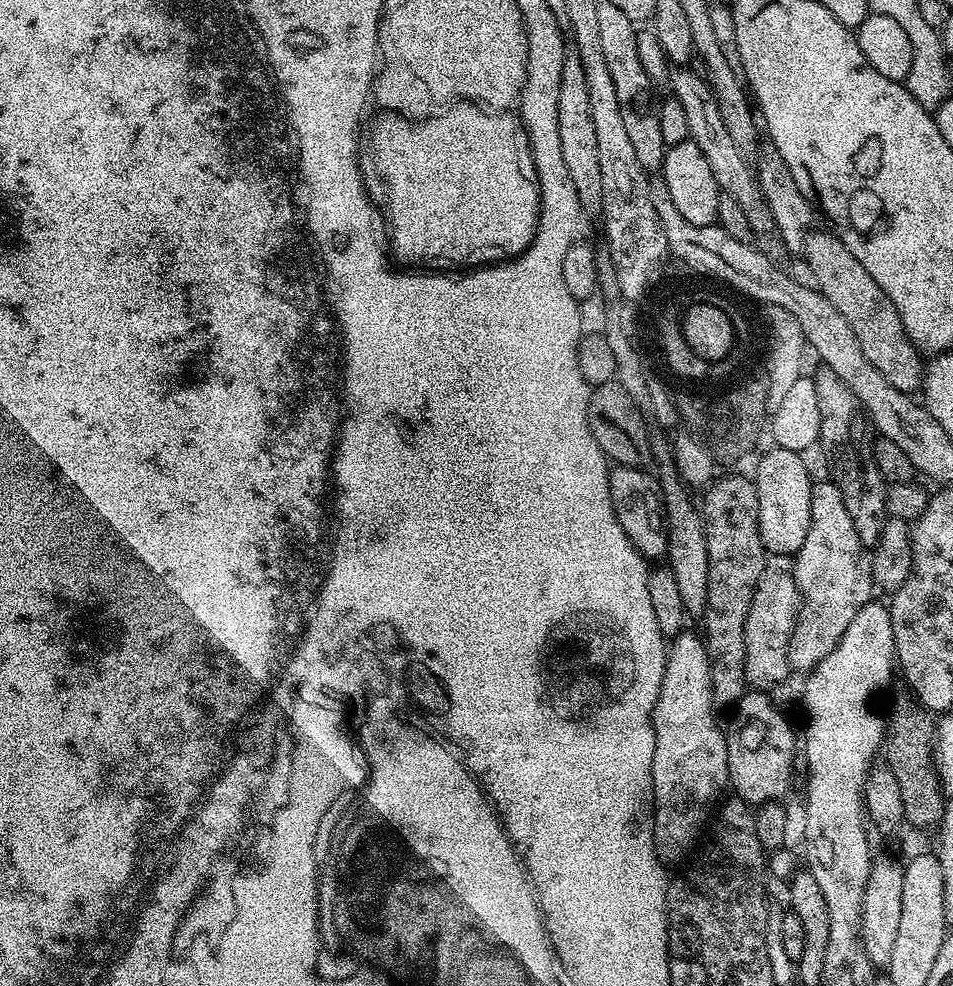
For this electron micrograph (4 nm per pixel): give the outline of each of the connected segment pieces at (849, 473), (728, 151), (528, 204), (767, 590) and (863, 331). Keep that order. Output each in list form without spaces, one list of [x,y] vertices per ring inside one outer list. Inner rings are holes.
[[[823,366],[817,369],[814,379],[821,414],[818,448],[824,451],[824,456],[828,459],[827,475],[841,491],[860,543],[875,546],[884,529],[884,521],[889,519],[888,484],[878,470],[878,462],[874,458],[874,436],[870,431],[868,414],[862,402],[858,402],[858,394],[854,394],[854,390],[850,390],[850,386],[846,386],[846,382],[842,382],[842,378],[834,374],[834,370]]]
[[[676,70],[670,76],[670,92],[678,102],[682,102],[683,110],[686,114],[686,123],[689,124],[688,131],[690,139],[696,143],[698,150],[702,150],[702,155],[706,158],[706,163],[710,165],[710,171],[714,173],[714,182],[718,182],[721,193],[730,198],[734,198],[734,202],[738,202],[738,206],[742,206],[743,212],[746,214],[746,222],[750,222],[750,230],[754,237],[754,247],[762,254],[766,254],[766,258],[770,258],[774,263],[783,265],[784,259],[790,256],[788,248],[784,245],[784,241],[774,231],[774,225],[771,216],[764,202],[764,196],[760,193],[760,184],[757,183],[753,165],[746,158],[742,158],[738,146],[734,146],[730,133],[727,132],[726,126],[722,122],[722,114],[718,114],[718,102],[712,93],[712,87],[709,86],[707,79],[703,75],[695,76],[692,72],[684,72],[688,70]]]
[[[460,106],[454,110],[454,118],[446,118],[446,126],[432,126],[428,138],[410,138],[410,142],[400,142],[396,148],[390,144],[386,150],[386,156],[380,156],[380,162],[370,162],[370,154],[358,154],[360,157],[360,171],[364,174],[364,187],[367,188],[372,203],[382,213],[386,225],[387,235],[390,237],[390,252],[393,257],[401,260],[401,265],[411,266],[416,270],[452,270],[448,268],[460,268],[456,270],[475,270],[481,266],[491,266],[501,262],[507,262],[527,250],[536,236],[536,230],[540,227],[540,179],[533,167],[522,170],[520,162],[519,146],[522,146],[524,132],[522,125],[517,120],[510,118],[486,118],[478,110],[470,106]]]
[[[769,555],[765,559],[762,579],[750,602],[750,614],[746,614],[744,678],[756,690],[772,690],[790,673],[788,643],[796,628],[796,616],[800,613],[800,591],[794,578],[793,563],[790,556]]]
[[[813,230],[804,239],[802,259],[812,271],[811,283],[817,292],[828,299],[830,306],[834,306],[834,310],[838,310],[838,314],[850,322],[850,330],[854,330],[862,346],[862,354],[870,358],[870,366],[879,370],[890,386],[909,394],[915,393],[915,388],[917,391],[924,383],[926,364],[922,353],[910,342],[902,326],[902,318],[898,318],[898,310],[894,302],[886,298],[882,286],[878,286],[878,282],[866,274],[862,262],[858,262],[858,258],[846,250],[839,236],[828,232]]]

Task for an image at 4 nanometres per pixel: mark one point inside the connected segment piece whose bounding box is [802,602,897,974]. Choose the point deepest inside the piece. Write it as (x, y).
(843, 733)

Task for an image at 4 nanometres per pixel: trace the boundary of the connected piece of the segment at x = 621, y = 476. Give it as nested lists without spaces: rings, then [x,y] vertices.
[[[615,465],[609,471],[608,481],[615,517],[640,555],[648,562],[656,562],[652,560],[658,559],[659,556],[660,559],[667,557],[667,521],[664,518],[664,498],[659,481],[651,473],[644,473],[643,469],[624,465]]]

